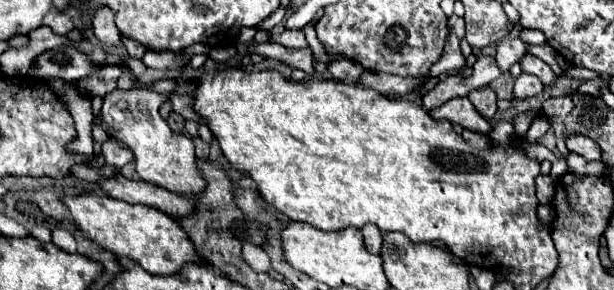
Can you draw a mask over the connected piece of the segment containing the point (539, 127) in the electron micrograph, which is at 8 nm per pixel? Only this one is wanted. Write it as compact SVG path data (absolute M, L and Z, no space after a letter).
M539 115L539 117L533 121L533 125L529 127L529 131L525 133L525 141L527 141L527 143L537 143L537 139L543 137L547 129L549 129L547 119L545 119L543 115Z

